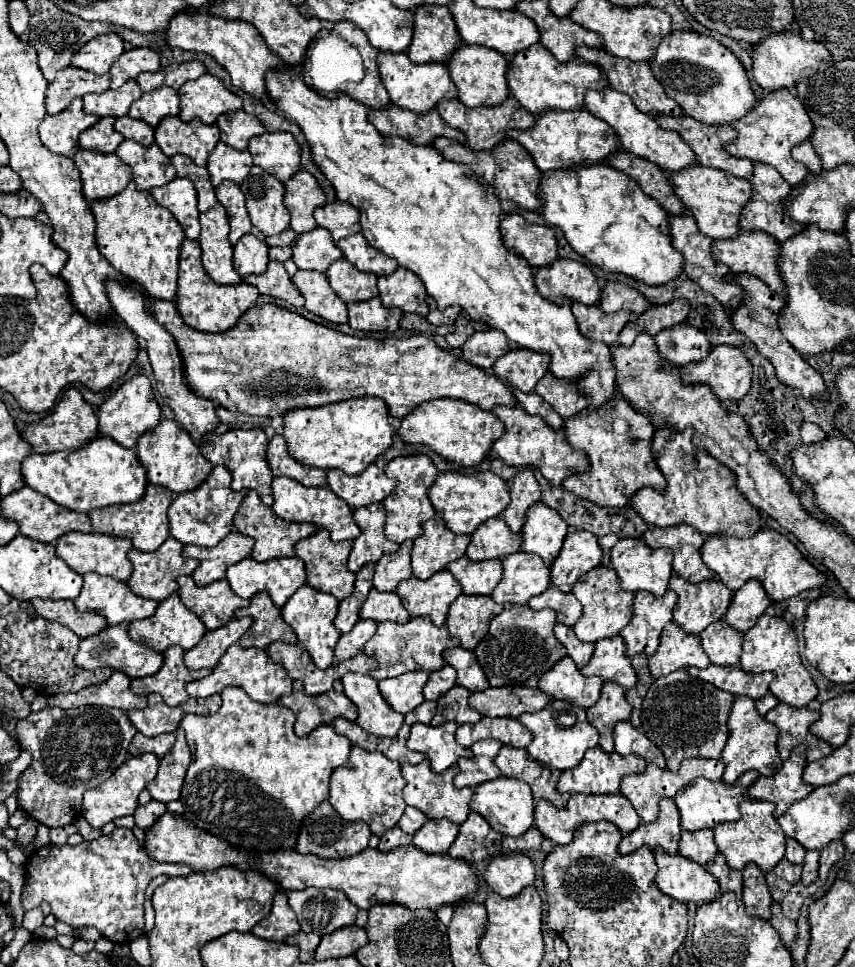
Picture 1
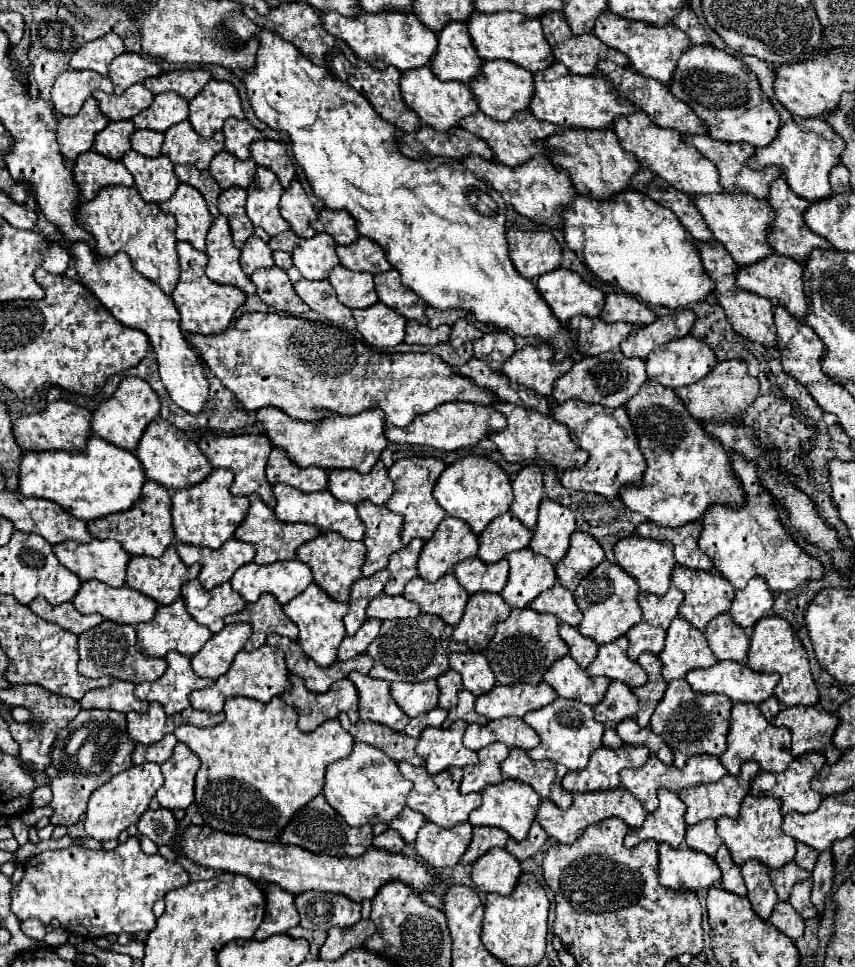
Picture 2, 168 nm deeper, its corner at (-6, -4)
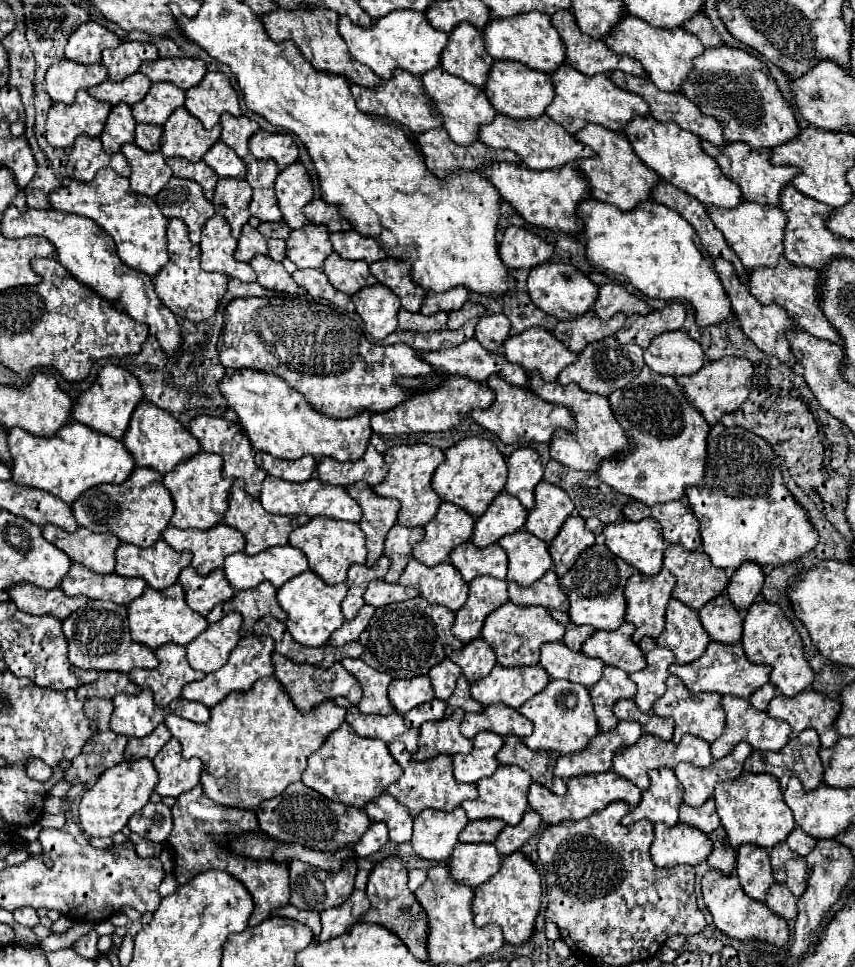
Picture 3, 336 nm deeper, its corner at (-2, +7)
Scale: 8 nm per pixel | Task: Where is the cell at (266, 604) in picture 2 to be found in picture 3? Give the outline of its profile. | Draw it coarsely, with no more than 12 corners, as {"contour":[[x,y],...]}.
{"contour":[[263,581],[255,589],[239,591],[207,615],[209,623],[231,611],[243,615],[241,635],[271,615],[285,621],[275,587]]}

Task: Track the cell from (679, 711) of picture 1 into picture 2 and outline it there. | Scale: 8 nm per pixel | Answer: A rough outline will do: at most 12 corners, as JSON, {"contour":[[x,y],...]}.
{"contour":[[671,680],[649,728],[683,768],[691,756],[721,756],[729,696]]}

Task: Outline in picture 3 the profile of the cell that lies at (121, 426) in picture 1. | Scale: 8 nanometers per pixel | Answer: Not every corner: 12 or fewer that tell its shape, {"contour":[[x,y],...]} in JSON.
{"contour":[[105,365],[71,417],[121,439],[143,399],[135,375]]}

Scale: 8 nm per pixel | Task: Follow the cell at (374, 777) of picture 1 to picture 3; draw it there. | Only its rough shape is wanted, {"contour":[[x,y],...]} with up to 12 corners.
{"contour":[[339,725],[301,777],[331,801],[363,807],[399,763],[387,743]]}

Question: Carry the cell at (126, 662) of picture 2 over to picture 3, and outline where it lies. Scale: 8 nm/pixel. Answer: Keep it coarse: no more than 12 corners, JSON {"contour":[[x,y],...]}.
{"contour":[[89,601],[63,621],[81,669],[155,669],[129,635],[127,607]]}

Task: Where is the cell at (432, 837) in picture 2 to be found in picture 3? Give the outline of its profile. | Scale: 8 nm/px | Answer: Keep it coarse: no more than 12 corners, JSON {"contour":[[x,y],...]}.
{"contour":[[425,809],[415,819],[411,845],[419,857],[445,861],[469,819]]}

